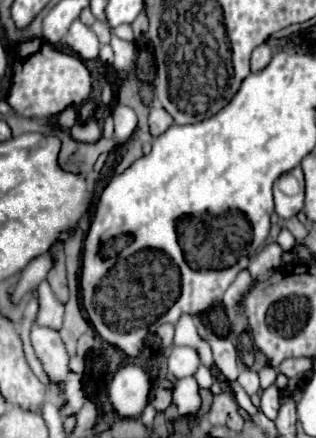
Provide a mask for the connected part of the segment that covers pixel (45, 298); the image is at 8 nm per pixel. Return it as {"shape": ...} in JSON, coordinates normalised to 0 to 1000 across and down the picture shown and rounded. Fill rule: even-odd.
{"shape":[[[133,642],[114,660],[108,674],[120,683],[120,737],[139,737],[146,747],[165,751],[190,751],[196,747],[196,715],[203,715],[203,696],[171,678],[152,642]]]}

